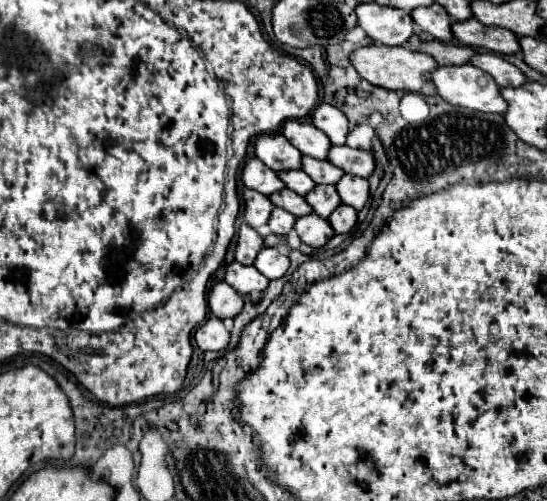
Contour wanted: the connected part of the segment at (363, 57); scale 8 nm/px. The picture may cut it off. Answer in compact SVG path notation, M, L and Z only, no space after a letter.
M370 44L364 48L358 48L352 56L350 56L354 68L358 70L358 74L362 78L366 78L368 82L388 88L388 90L404 90L404 92L418 92L422 96L434 96L436 88L434 82L430 80L430 72L434 68L438 68L438 64L434 64L434 58L426 56L424 52L412 52L404 46L382 46L382 44Z

